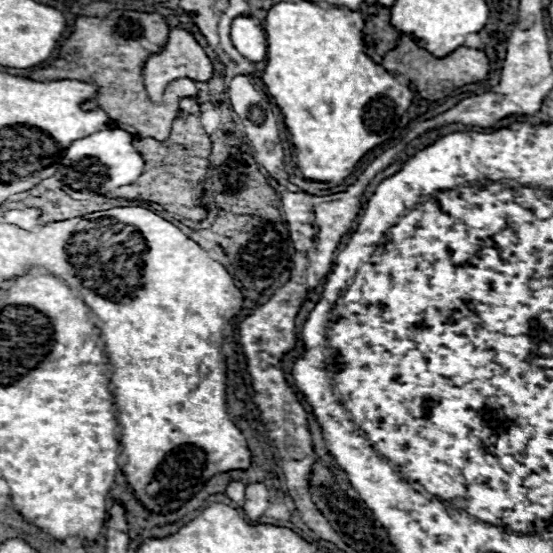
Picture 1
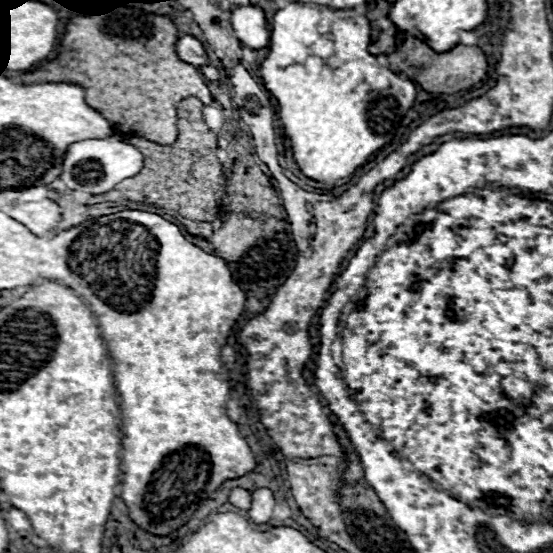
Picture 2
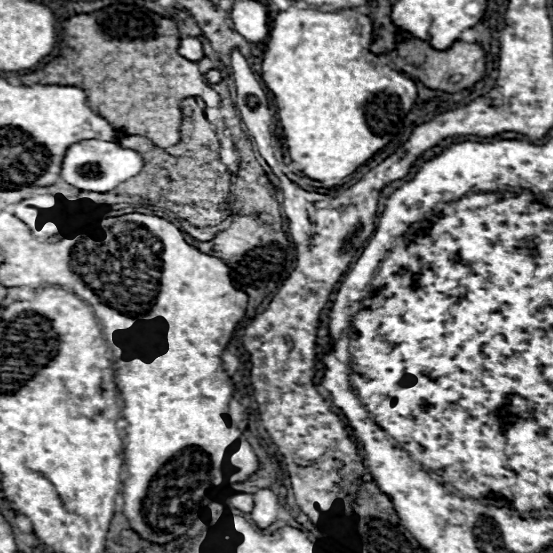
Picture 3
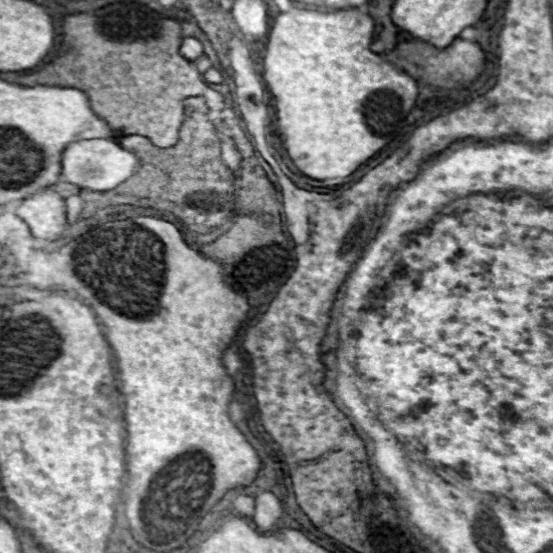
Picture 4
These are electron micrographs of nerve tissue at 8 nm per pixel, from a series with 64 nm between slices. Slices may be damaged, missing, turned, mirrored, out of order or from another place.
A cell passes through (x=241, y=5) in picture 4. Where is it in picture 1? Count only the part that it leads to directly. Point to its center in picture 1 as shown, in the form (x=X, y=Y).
(x=250, y=40)

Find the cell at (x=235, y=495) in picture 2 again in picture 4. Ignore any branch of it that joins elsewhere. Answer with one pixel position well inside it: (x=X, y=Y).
(x=246, y=506)

